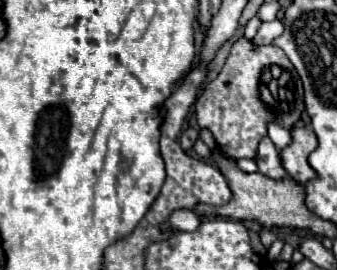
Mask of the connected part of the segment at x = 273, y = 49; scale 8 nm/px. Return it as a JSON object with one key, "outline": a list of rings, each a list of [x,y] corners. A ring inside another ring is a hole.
{"outline":[[[241,36],[233,42],[231,54],[219,76],[203,88],[195,102],[195,110],[199,126],[213,132],[223,154],[235,160],[255,158],[259,138],[267,136],[267,124],[277,122],[291,130],[299,122],[301,112],[305,110],[303,84],[279,46],[257,46]]]}

